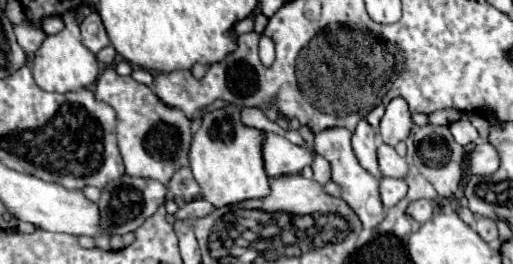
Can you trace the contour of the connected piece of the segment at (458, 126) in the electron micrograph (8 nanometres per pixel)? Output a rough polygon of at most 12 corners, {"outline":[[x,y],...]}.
{"outline":[[454,121],[450,133],[460,145],[478,141],[470,121]]}

